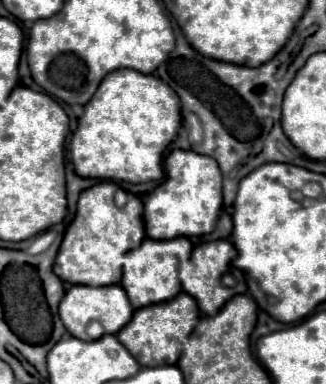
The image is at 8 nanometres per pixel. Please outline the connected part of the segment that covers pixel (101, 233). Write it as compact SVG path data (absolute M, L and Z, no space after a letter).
M97 183L89 189L85 189L79 195L79 203L77 203L77 215L73 219L73 223L67 227L59 255L55 259L53 271L57 273L57 277L61 277L61 281L73 283L73 285L115 285L121 281L121 257L129 251L135 249L143 239L145 239L145 227L143 227L143 203L139 197L129 193L129 201L127 205L121 209L115 205L113 195L117 191L115 183Z

